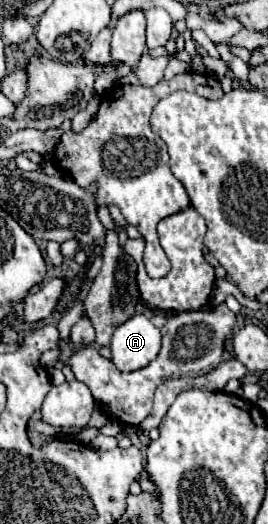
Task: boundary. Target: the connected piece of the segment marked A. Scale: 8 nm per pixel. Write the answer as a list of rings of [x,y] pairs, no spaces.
[[[136,314],[116,328],[112,336],[112,362],[120,372],[148,366],[160,352],[160,330],[144,316]]]

